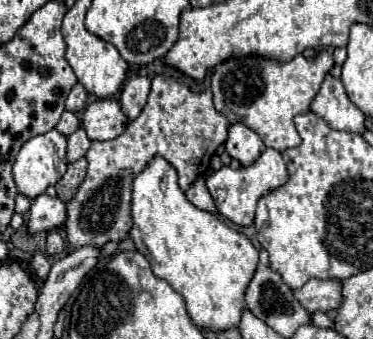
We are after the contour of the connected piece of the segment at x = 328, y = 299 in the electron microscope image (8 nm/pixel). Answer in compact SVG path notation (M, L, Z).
M309 279L305 287L295 289L293 297L307 311L331 311L341 305L341 283L337 279Z

